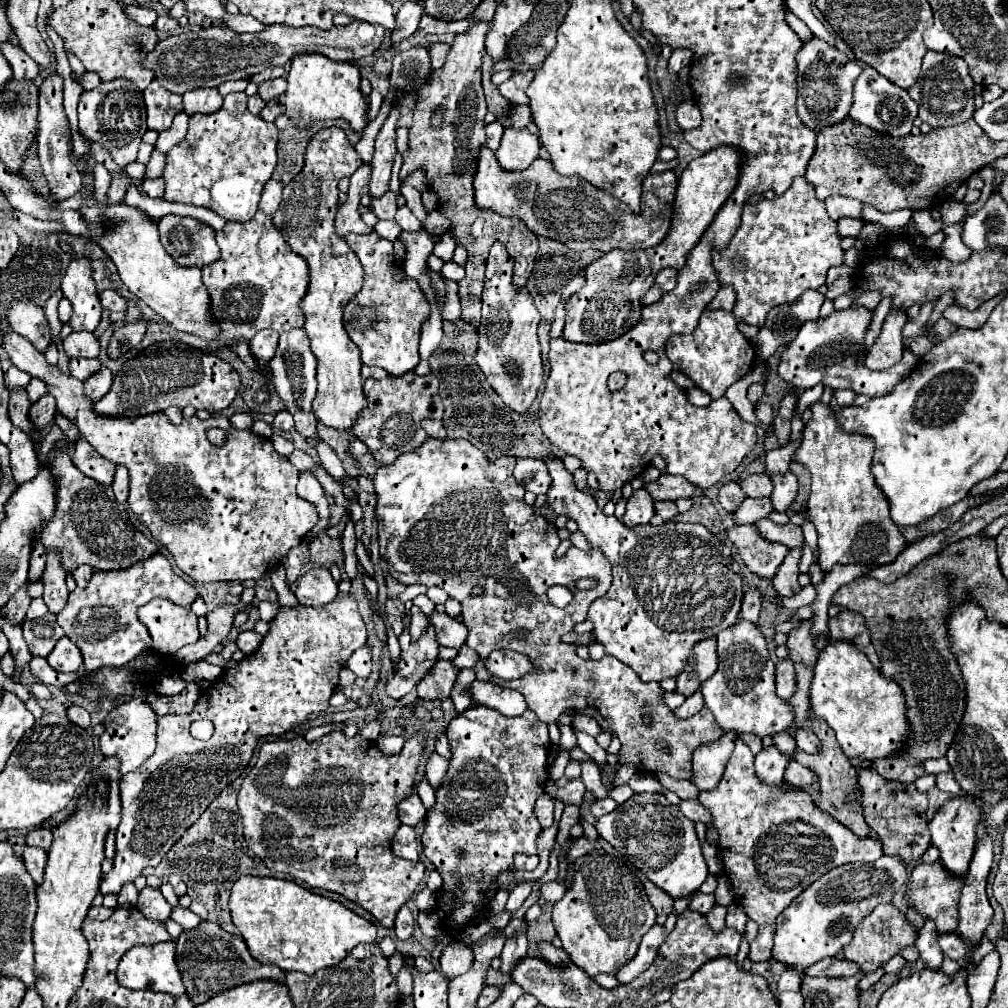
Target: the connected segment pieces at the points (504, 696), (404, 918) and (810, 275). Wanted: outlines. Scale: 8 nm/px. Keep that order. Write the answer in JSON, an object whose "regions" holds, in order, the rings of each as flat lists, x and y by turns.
{"regions":[[[475,680,469,690,473,692,473,700,477,704,495,708,503,716,521,716,527,710,523,696,515,690,493,686,489,682,479,682,479,680]],[[403,906,397,914,397,920,395,920,395,934,399,940,409,940,411,934,413,934,413,926,415,926,415,920,413,920,413,914,407,906]],[[795,178,789,190,781,196,775,196,773,200,745,204,739,230,731,238,729,246,723,252,715,252,713,256,721,286,731,284,737,292,737,304,733,312,735,318,761,328,771,308,797,300,805,290,817,290,821,284,825,284,827,270,831,266,843,264,843,250,839,244,841,238,837,236,837,224,827,216,823,202,819,202,815,196,815,188,811,188,805,178]]]}

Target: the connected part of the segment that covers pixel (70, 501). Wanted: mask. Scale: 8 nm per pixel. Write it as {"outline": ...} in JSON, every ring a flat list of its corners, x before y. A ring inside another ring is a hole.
{"outline":[[69,450,55,454,51,466,55,468,55,476,59,476,57,512,43,524,41,542,45,548,59,550,67,572,73,572,81,564,91,564,95,570,123,570,159,552,155,542,131,526,125,506,115,500,111,486,103,488,103,484,83,476,73,466]]}

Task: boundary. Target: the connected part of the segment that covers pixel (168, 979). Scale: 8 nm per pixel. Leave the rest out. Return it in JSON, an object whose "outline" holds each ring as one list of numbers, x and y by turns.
{"outline":[[173,940,167,944,131,948,119,962,117,980,121,986,129,990,153,990,153,992,165,992,171,996,185,994,185,986,181,982,181,974,175,964,175,942]]}

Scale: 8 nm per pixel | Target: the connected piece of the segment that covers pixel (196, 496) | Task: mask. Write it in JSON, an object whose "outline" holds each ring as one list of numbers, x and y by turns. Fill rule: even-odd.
{"outline":[[9,330,3,334,1,344,9,354,11,362,29,372,33,378,41,378,49,386,49,394,57,400,57,410,77,424,83,438,99,450,99,454,115,464,129,470,129,506,139,516,139,520,149,528,151,536,165,546,175,564,195,582,245,582,259,580,271,568,279,566,287,552,297,546,307,532,319,522,315,504,297,496,295,486,299,480,299,470,283,456,273,450,269,438,257,436,251,430,237,430,229,424,227,416,217,414,207,420,183,418,179,426,173,426,163,412,119,418,101,416,93,408,93,400,83,394,83,382,69,374,59,372,57,366,49,366,41,352,35,352,29,340,23,340,17,332],[221,428,227,432,225,444,213,446,207,438,207,430]]}

